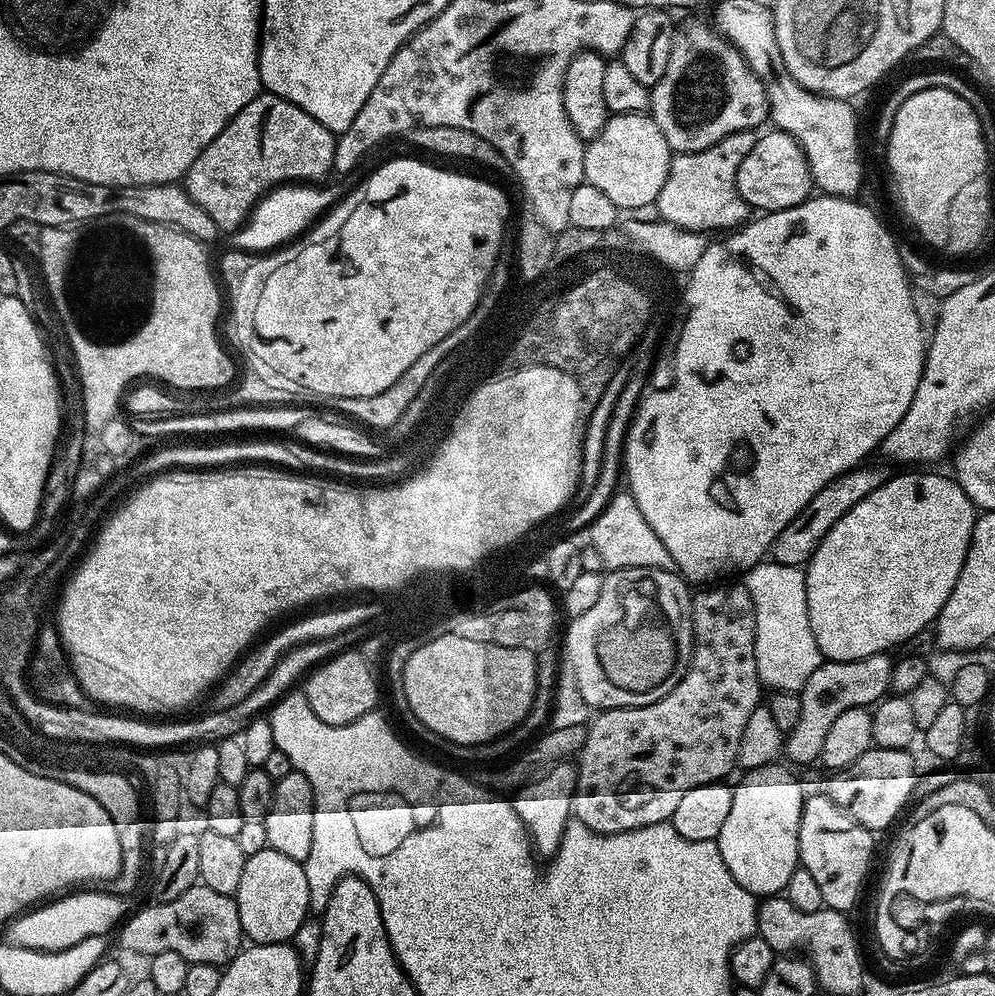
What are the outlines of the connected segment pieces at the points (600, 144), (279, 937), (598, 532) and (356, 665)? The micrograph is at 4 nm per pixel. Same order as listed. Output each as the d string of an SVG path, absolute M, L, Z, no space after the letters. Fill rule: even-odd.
M642 112L609 115L606 126L584 149L584 179L598 186L618 210L644 208L655 205L658 194L666 182L673 158L672 147L658 130L651 115Z
M267 846L249 855L246 866L242 866L242 878L238 881L235 897L238 906L238 918L244 931L244 936L252 944L283 944L295 937L296 931L309 919L310 886L306 886L304 865L294 858L286 858L286 854L278 854L278 850Z
M620 490L615 493L608 505L598 514L590 525L590 543L598 550L605 569L617 568L657 568L667 572L676 572L674 558L670 558L670 550L662 546L662 538L650 530L650 522L642 518L642 510L638 510L638 502L634 502L631 492Z
M360 650L339 652L332 660L309 672L302 684L302 691L310 710L330 726L346 726L373 711L376 705L376 676Z

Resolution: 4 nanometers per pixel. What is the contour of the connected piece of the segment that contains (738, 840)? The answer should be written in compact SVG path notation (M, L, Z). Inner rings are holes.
M774 763L750 768L740 781L735 781L730 814L715 838L726 870L734 874L734 882L757 898L783 893L790 874L800 867L798 826L802 822L806 791L794 773L780 767Z

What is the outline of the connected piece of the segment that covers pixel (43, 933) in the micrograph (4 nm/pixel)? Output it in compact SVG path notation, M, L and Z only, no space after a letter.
M76 890L71 894L61 895L51 902L41 903L17 916L7 925L6 940L9 944L33 948L39 952L57 952L82 942L82 938L111 933L111 928L115 929L126 916L126 911L124 912L124 908L120 904L123 903L114 902L114 898L109 892Z

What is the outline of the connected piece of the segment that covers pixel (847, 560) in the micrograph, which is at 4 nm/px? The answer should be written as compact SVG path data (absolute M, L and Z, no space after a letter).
M904 470L901 476L889 475L884 483L879 484L858 506L851 508L822 538L818 550L814 550L812 559L806 565L806 606L810 614L810 630L814 630L814 642L818 642L818 650L825 661L837 660L850 662L870 658L879 652L888 654L899 644L912 640L924 627L931 625L939 616L942 606L946 606L946 598L950 598L950 590L954 590L954 582L958 582L958 574L962 574L962 566L966 562L968 547L972 541L972 531L976 525L978 509L972 499L963 492L951 475L939 476L936 470Z

